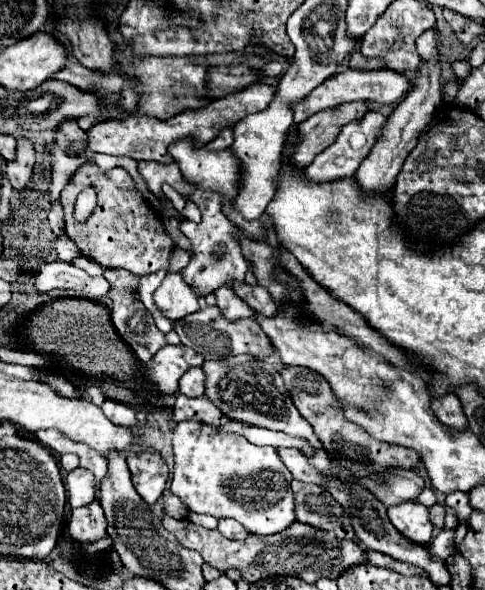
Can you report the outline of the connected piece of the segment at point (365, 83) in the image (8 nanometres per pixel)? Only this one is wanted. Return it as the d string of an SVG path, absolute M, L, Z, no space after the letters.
M348 69L344 73L332 75L330 79L326 79L326 83L318 85L306 99L302 99L300 103L294 103L294 123L302 123L306 121L310 115L330 109L330 107L338 107L346 101L376 101L376 103L396 103L400 101L408 89L412 87L412 79L408 79L404 73L392 71L392 69L372 69L372 71L354 71Z

